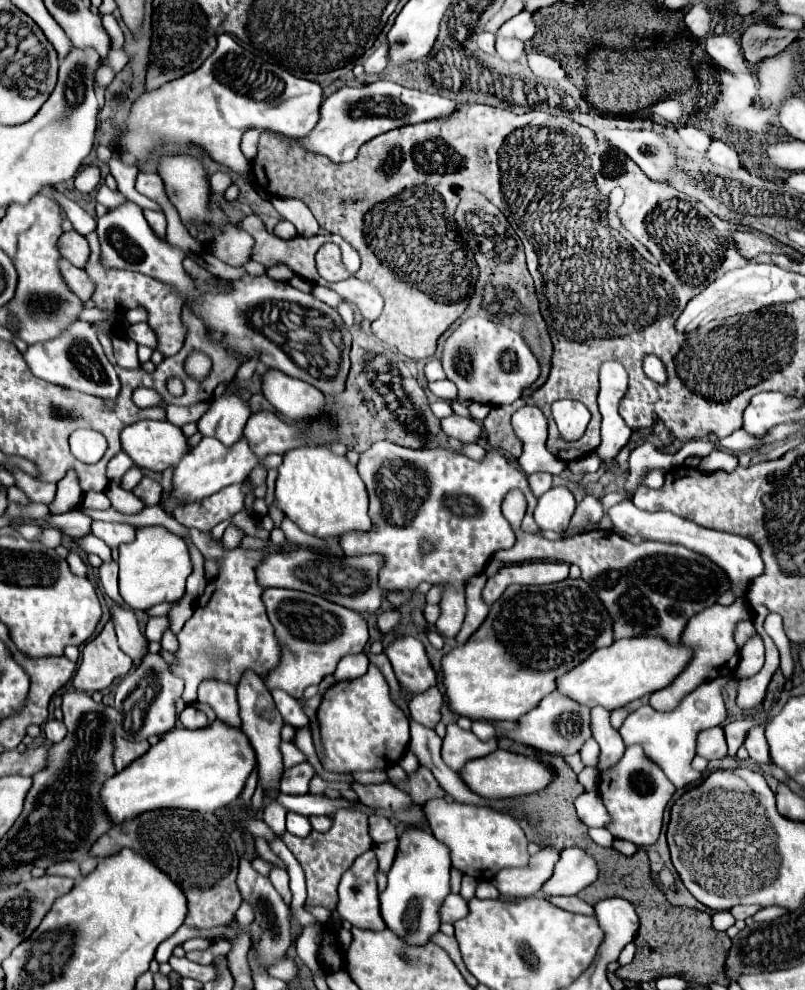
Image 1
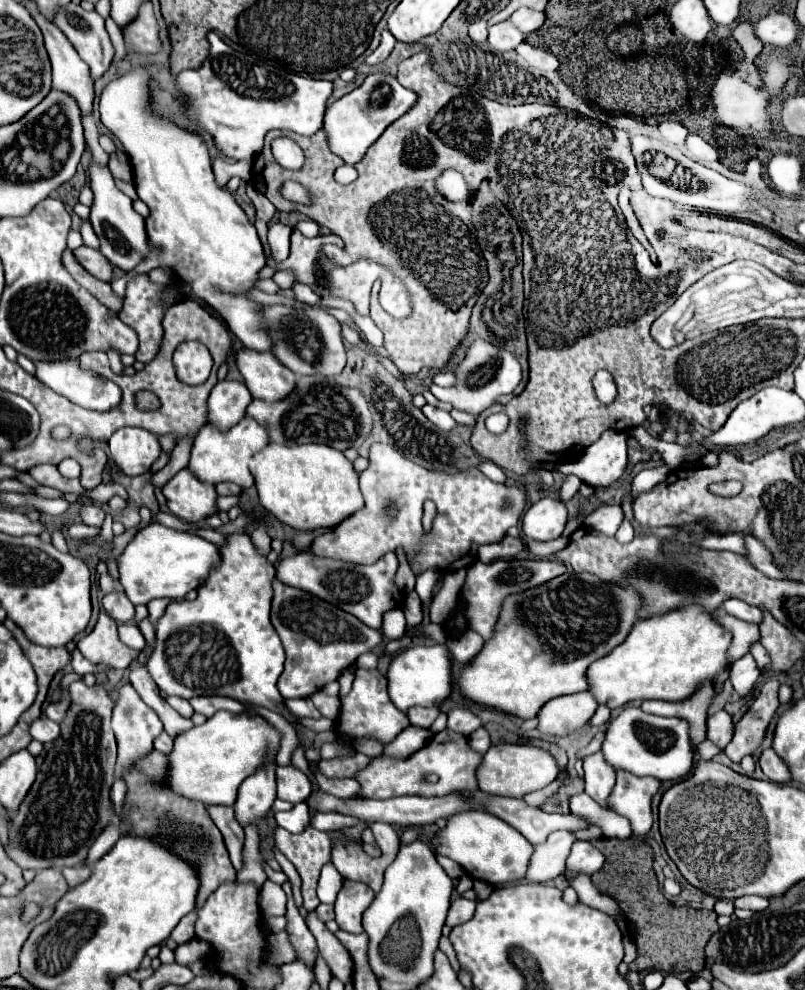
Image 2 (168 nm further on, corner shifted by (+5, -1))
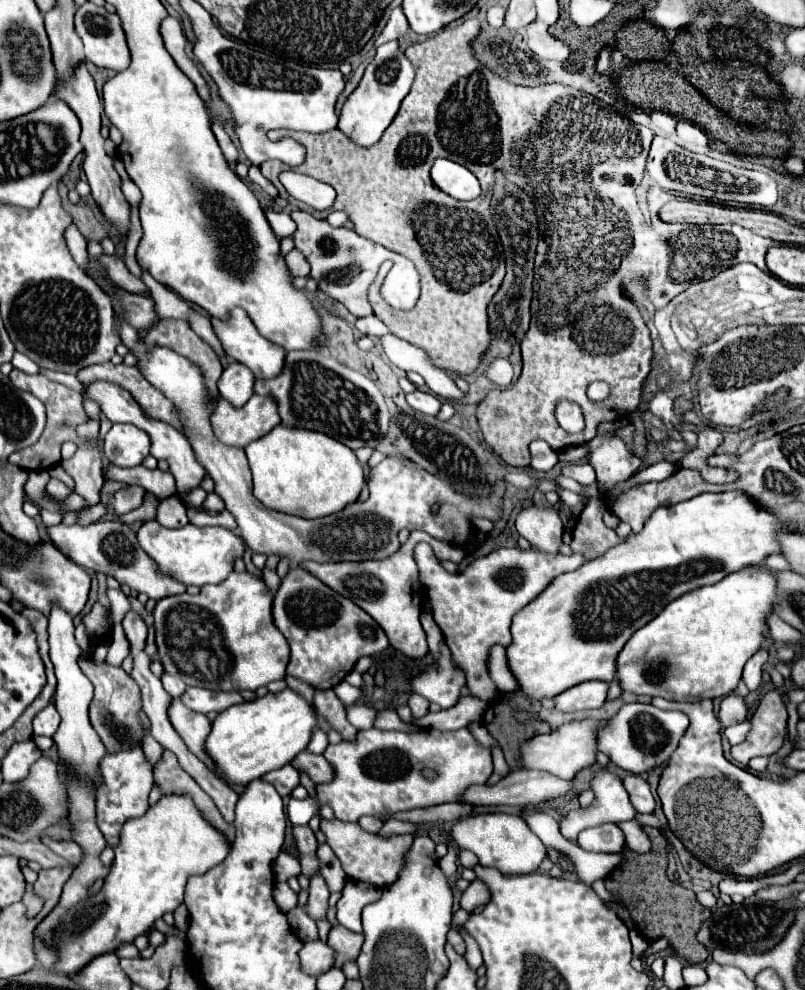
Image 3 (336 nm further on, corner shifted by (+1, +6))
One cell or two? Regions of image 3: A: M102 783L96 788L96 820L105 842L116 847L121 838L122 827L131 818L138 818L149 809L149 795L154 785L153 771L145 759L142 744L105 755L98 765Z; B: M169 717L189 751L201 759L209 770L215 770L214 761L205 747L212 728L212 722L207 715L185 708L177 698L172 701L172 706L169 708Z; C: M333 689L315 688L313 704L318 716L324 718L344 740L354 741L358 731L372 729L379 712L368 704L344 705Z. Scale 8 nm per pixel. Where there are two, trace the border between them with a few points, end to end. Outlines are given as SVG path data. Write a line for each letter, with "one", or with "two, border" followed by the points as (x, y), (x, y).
A: one
B: one
C: two, border (344, 705), (344, 715), (358, 730)

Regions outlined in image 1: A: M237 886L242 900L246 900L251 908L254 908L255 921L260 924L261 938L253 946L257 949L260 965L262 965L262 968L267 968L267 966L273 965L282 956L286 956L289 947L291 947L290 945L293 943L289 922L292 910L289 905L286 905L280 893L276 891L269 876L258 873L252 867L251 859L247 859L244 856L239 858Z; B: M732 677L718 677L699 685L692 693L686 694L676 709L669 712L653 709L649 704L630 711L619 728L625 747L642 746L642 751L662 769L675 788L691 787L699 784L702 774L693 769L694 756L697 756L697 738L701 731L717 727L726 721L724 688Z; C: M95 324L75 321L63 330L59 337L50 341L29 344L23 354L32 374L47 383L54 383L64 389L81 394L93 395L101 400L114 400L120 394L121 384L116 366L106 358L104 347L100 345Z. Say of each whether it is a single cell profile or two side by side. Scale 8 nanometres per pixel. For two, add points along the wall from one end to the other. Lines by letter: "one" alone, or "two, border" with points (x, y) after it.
A: one
B: one
C: one

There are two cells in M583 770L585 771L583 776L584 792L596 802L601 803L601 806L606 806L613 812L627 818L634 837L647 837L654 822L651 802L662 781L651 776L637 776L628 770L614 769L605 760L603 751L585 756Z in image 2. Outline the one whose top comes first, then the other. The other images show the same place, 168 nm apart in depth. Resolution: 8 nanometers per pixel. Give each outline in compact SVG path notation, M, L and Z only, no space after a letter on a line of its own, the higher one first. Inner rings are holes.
M599 751L583 758L583 770L584 792L608 807L608 796L616 783L616 769L605 760L603 751Z
M616 769L616 783L610 796L608 796L608 809L629 820L630 829L634 837L645 838L650 833L649 831L654 822L651 802L655 794L657 794L661 782L655 777L637 776L628 770Z

